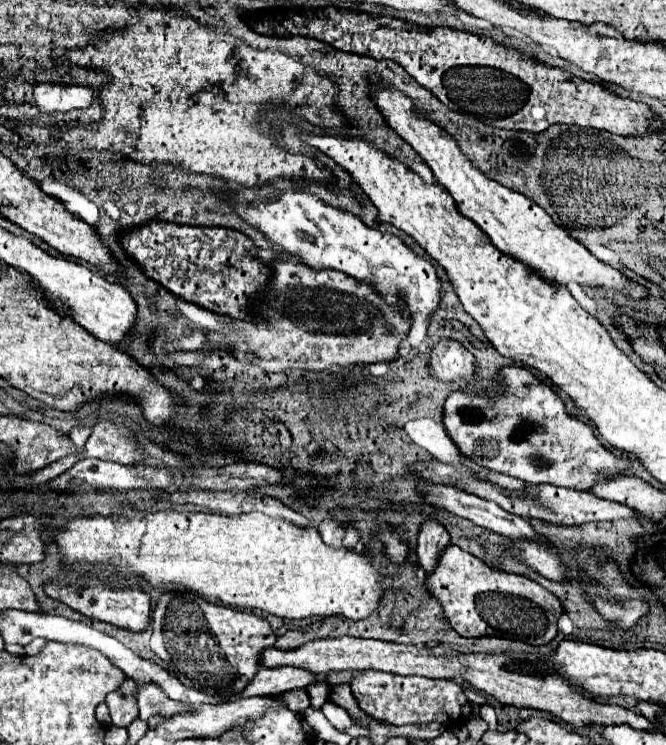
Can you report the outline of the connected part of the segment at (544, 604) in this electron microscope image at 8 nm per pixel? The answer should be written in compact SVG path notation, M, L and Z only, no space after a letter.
M457 545L445 547L437 567L427 573L425 585L459 635L479 637L515 633L517 637L537 637L545 635L547 627L553 627L557 633L557 619L563 605L553 593L523 575L491 567Z

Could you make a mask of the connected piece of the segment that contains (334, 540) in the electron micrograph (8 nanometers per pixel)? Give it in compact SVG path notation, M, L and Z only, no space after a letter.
M323 521L323 523L319 525L319 533L321 533L321 539L323 539L327 545L337 547L337 549L345 547L343 539L345 539L345 535L347 535L347 529L345 529L345 527L341 527L339 523Z

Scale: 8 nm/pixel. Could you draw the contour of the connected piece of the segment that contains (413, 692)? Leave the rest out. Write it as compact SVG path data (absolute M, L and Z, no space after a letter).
M361 671L351 679L349 685L361 711L391 725L439 721L447 729L453 729L461 725L461 705L467 703L461 685L449 679L445 681L445 679L427 679L427 677L403 677L381 671Z

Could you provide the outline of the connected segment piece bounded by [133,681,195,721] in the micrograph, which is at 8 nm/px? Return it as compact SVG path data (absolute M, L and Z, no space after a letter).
M135 681L135 701L139 707L139 719L147 721L155 715L161 715L163 719L169 719L173 715L181 715L181 713L191 713L195 707L189 703L181 703L181 701L173 701L171 697L165 695L165 691L157 685L157 683L139 683Z

